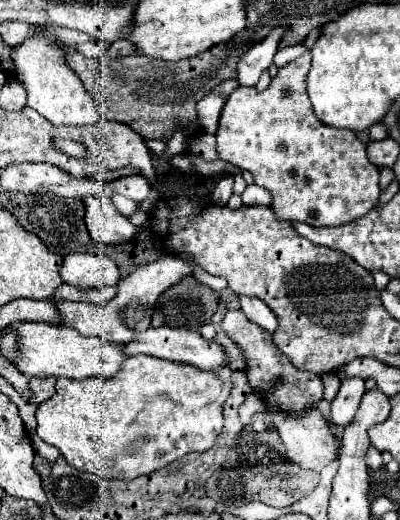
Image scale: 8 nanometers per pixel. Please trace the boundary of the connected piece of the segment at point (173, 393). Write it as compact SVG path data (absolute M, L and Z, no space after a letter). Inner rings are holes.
M149 355L127 357L115 377L89 377L83 381L59 377L55 395L39 405L37 435L55 445L67 463L103 479L135 479L167 467L171 461L193 453L209 451L223 429L223 403L231 391L233 369L219 367L201 371L187 363L165 361Z

